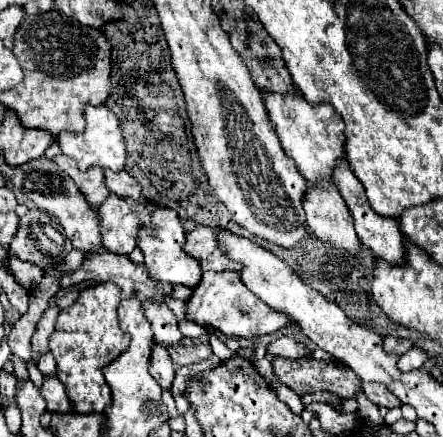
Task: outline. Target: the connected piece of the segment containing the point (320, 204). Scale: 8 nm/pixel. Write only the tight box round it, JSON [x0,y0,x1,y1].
[304,185,362,257]

